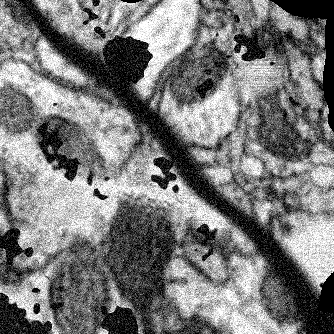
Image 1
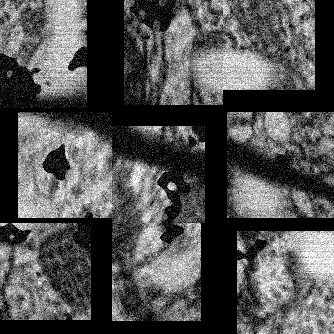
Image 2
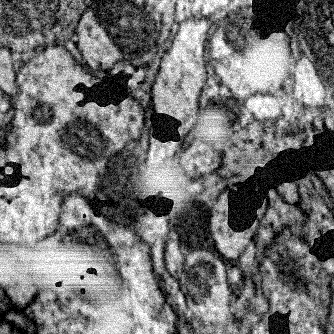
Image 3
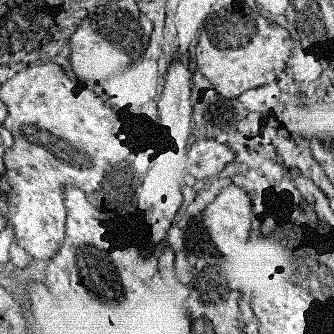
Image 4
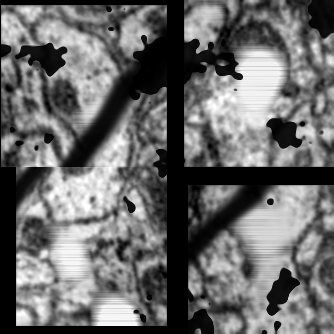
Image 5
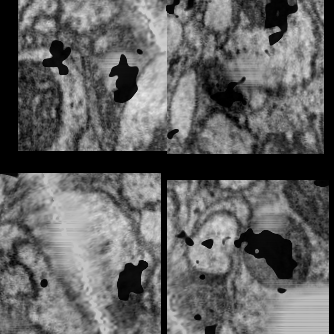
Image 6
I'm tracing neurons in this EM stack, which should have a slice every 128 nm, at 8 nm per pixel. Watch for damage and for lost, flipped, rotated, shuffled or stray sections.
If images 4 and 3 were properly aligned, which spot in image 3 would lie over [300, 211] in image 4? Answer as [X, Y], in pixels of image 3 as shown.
[291, 218]

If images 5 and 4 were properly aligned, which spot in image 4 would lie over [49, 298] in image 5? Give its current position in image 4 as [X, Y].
[248, 179]

